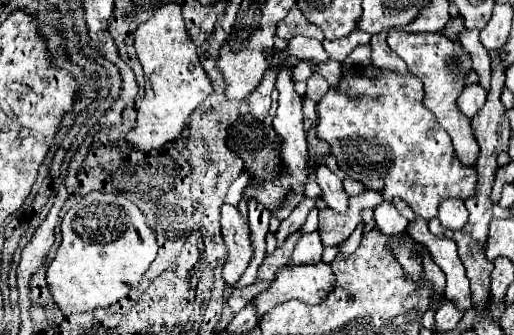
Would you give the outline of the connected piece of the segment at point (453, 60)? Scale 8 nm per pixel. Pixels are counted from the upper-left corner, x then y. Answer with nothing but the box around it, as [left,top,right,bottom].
[386,29,480,167]

